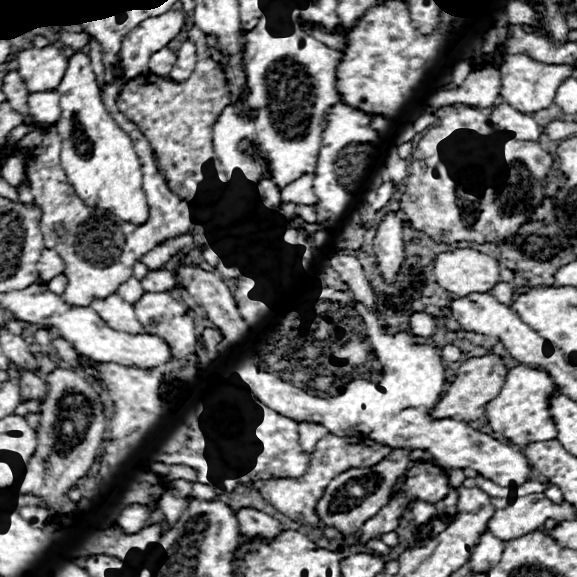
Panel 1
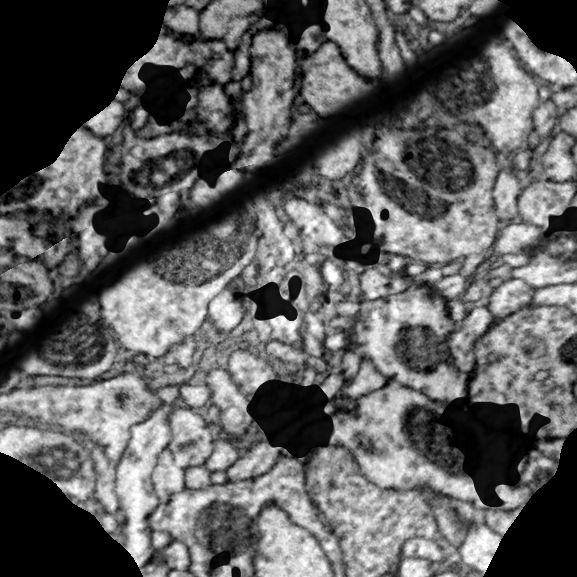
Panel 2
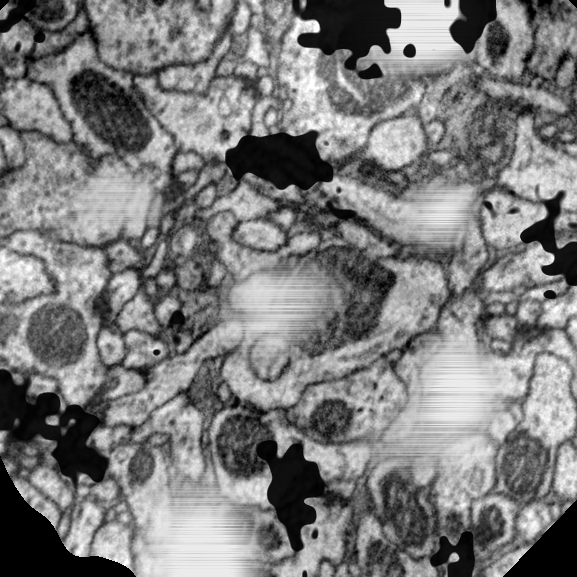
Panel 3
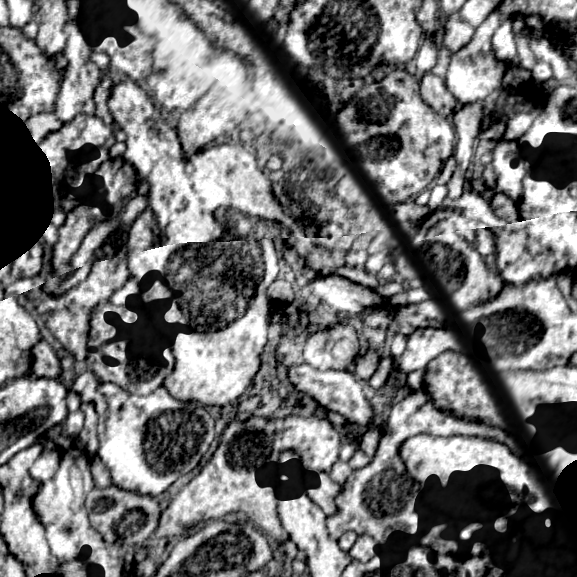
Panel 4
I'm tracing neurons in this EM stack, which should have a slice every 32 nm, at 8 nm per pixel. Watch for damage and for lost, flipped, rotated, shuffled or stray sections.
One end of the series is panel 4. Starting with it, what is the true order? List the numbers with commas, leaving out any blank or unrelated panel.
4, 1, 2, 3

